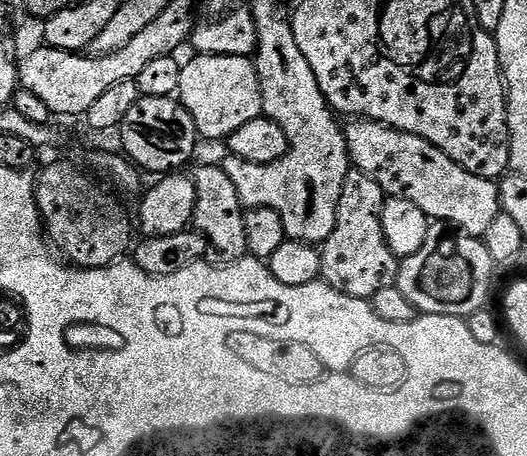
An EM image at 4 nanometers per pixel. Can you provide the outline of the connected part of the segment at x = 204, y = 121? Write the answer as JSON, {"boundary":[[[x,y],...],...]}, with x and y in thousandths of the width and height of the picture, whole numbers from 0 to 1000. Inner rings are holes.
{"boundary":[[[397,116],[364,123],[362,136],[353,136],[343,156],[343,182],[336,217],[366,252],[366,270],[374,279],[380,303],[421,311],[442,296],[450,279],[472,270],[480,261],[501,254],[495,182],[488,173],[484,136],[476,125],[436,125],[425,116]]]}

